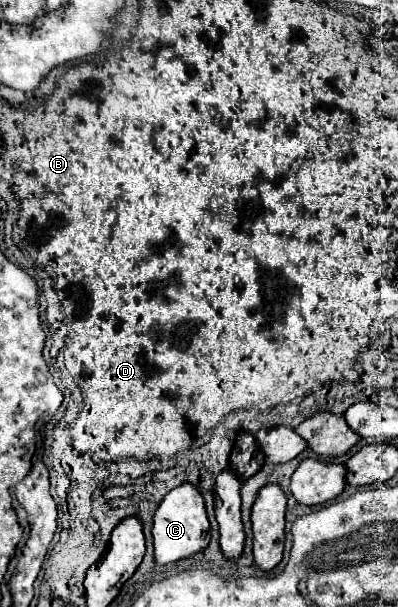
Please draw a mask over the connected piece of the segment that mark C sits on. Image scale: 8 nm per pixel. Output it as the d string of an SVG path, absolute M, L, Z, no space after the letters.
M182 483L178 487L174 487L164 497L164 501L160 503L160 507L156 509L156 515L154 515L152 535L154 535L156 563L160 563L160 565L174 563L174 561L180 561L184 557L190 557L190 555L202 551L210 541L208 527L210 527L210 523L206 517L204 499L202 499L198 487L194 487L192 483Z

